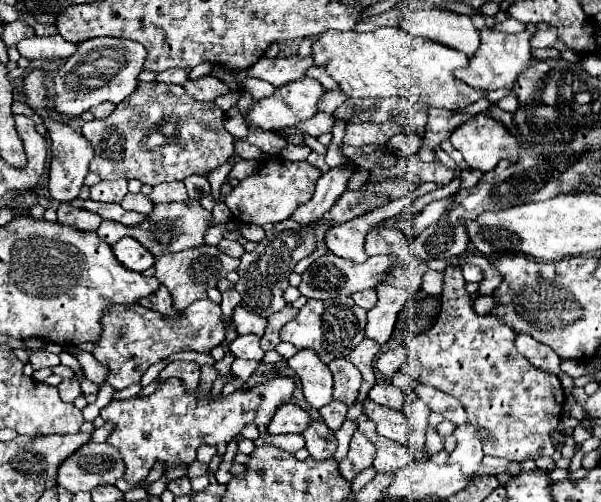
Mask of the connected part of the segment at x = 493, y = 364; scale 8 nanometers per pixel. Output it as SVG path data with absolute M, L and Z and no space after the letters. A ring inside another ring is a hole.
M448 265L444 271L444 289L442 289L442 309L434 323L434 327L428 333L410 337L404 341L406 347L406 363L398 369L400 373L408 373L414 381L422 385L432 385L438 391L444 391L464 405L468 413L468 425L480 427L486 433L484 439L484 453L494 457L504 457L508 461L526 461L526 459L538 459L538 457L552 457L554 445L550 431L556 429L558 419L562 415L562 407L566 401L564 389L560 385L560 379L552 373L544 373L536 369L526 357L522 357L516 347L514 339L516 333L500 323L494 315L478 315L472 309L472 297L464 287L464 277L460 267Z

